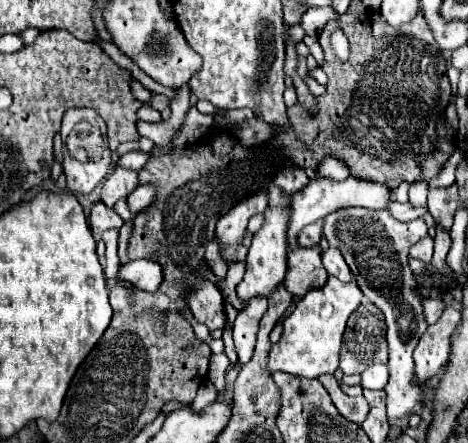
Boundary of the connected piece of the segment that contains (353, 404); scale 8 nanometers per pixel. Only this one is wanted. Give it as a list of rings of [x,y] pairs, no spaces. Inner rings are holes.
[[[321,375],[319,381],[323,383],[323,387],[327,389],[327,393],[331,395],[337,411],[351,423],[357,423],[361,425],[361,421],[365,421],[367,413],[369,413],[369,403],[363,395],[359,397],[349,397],[341,391],[339,387],[339,381],[333,377],[333,375]]]

